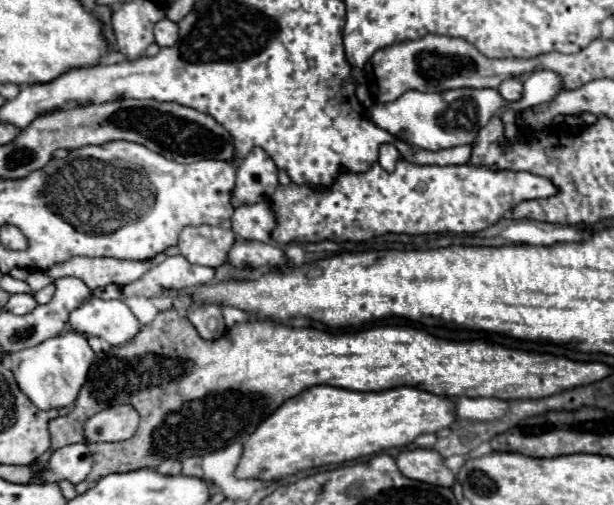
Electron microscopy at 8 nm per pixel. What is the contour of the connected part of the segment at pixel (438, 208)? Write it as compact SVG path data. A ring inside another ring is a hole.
M398 160L394 172L386 172L380 164L374 164L368 172L350 172L346 168L340 170L330 188L312 188L306 184L288 184L278 186L270 198L270 208L276 214L276 228L270 238L276 244L314 244L322 240L354 240L366 242L370 238L382 234L438 234L438 232L454 232L454 234L470 234L480 232L500 218L508 216L510 210L522 202L532 198L546 198L556 194L556 186L528 172L492 172L484 166L418 166L408 160Z

